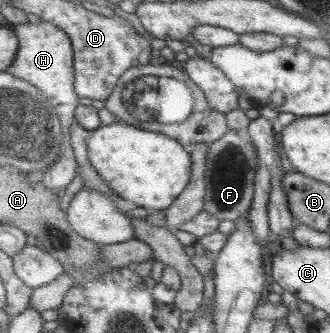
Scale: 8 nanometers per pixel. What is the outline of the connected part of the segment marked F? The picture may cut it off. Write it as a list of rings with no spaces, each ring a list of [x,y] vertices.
[[[229,129],[223,138],[212,142],[208,154],[207,196],[205,210],[217,217],[220,221],[232,220],[236,222],[242,216],[250,215],[255,196],[255,177],[259,168],[259,155],[254,142],[247,133]]]

